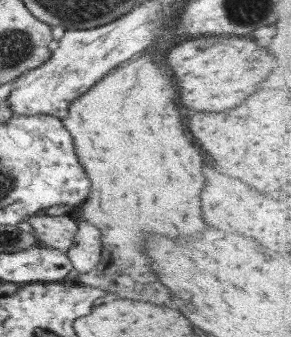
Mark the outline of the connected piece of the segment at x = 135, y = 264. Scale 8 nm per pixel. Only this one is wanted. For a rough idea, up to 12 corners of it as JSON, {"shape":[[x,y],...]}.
{"shape":[[150,54],[61,121],[98,264],[75,284],[164,304],[142,234],[194,236],[200,152]]}

